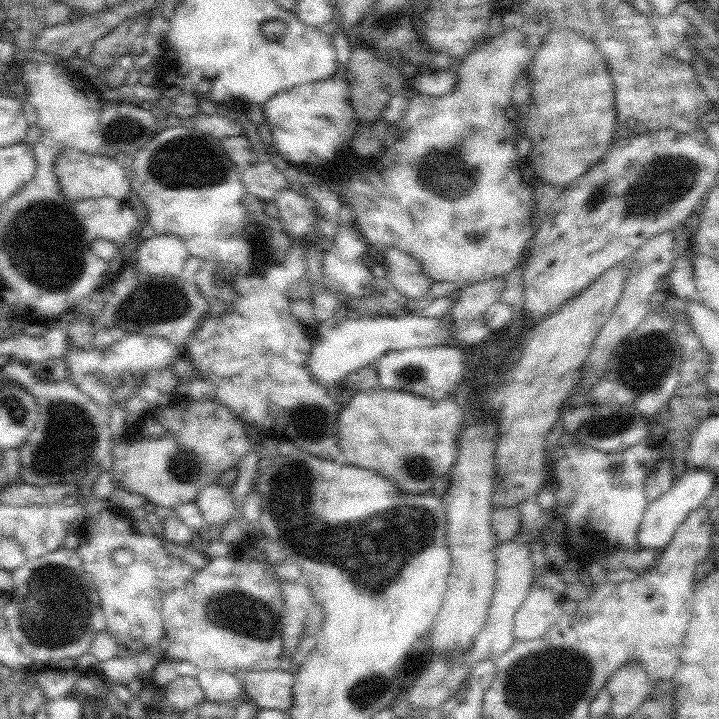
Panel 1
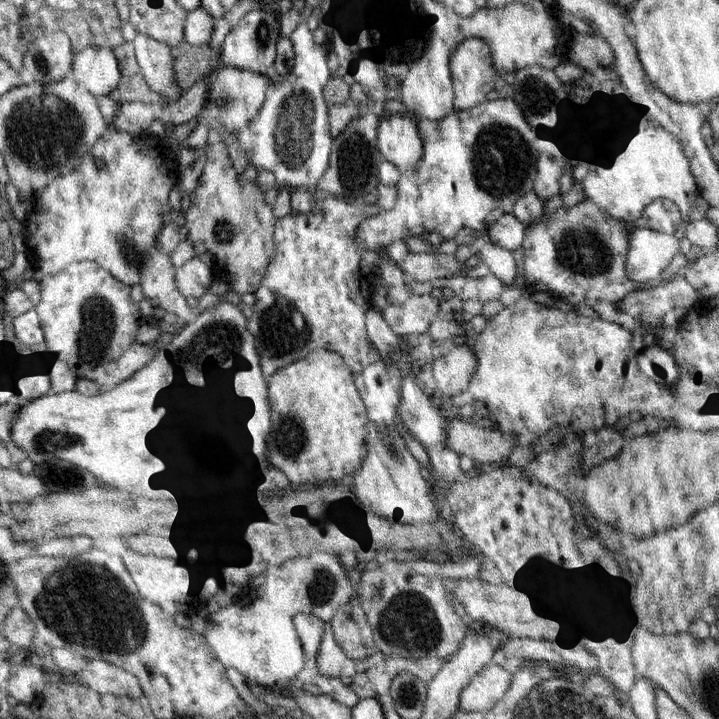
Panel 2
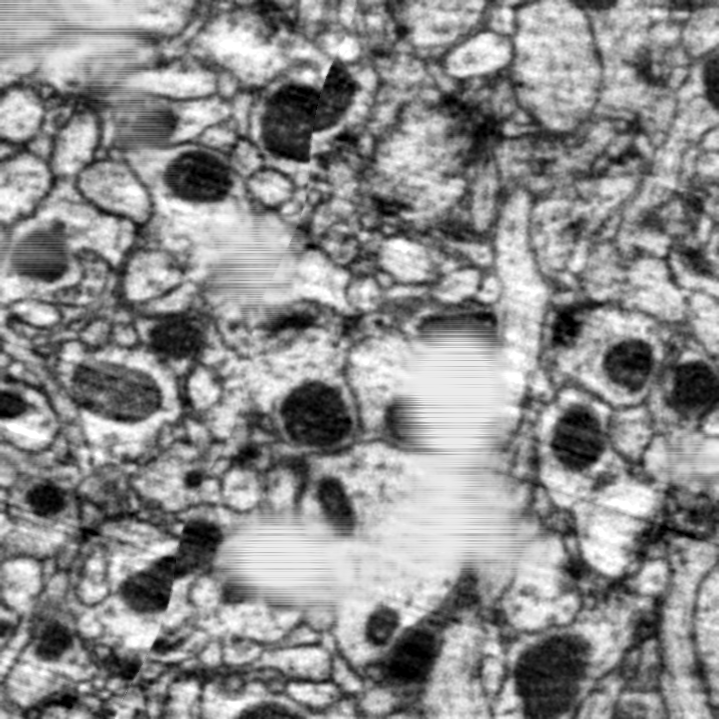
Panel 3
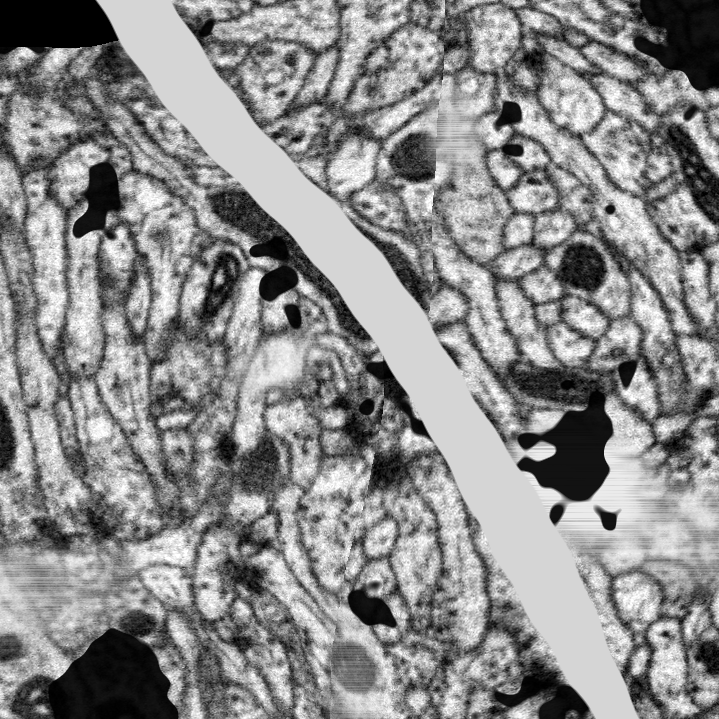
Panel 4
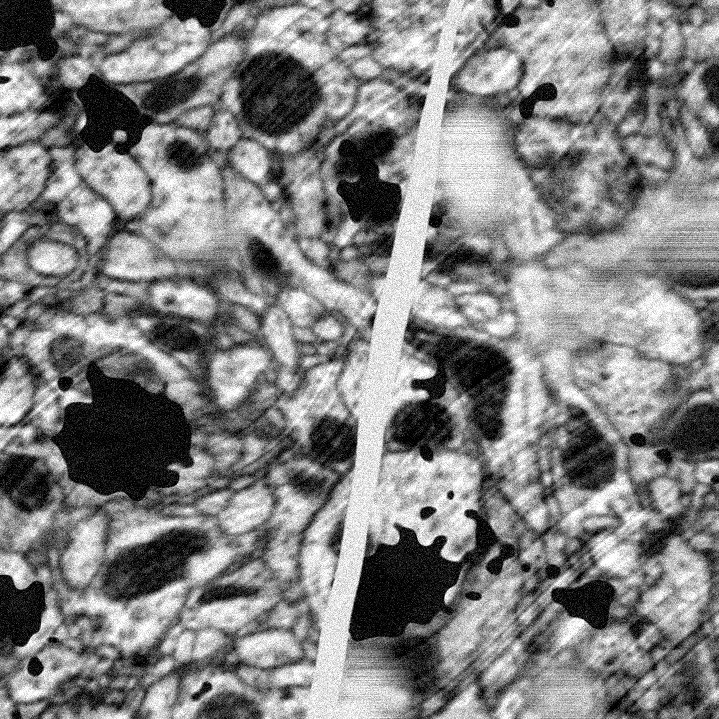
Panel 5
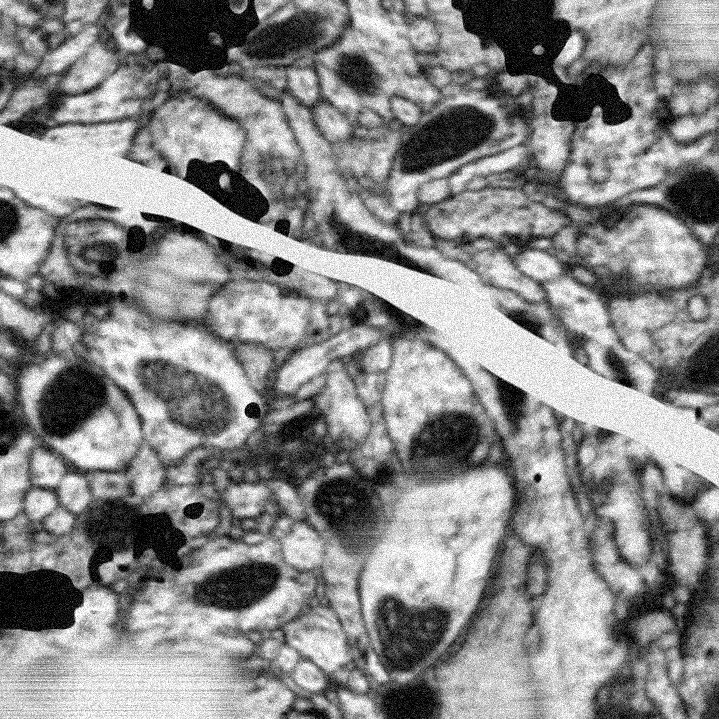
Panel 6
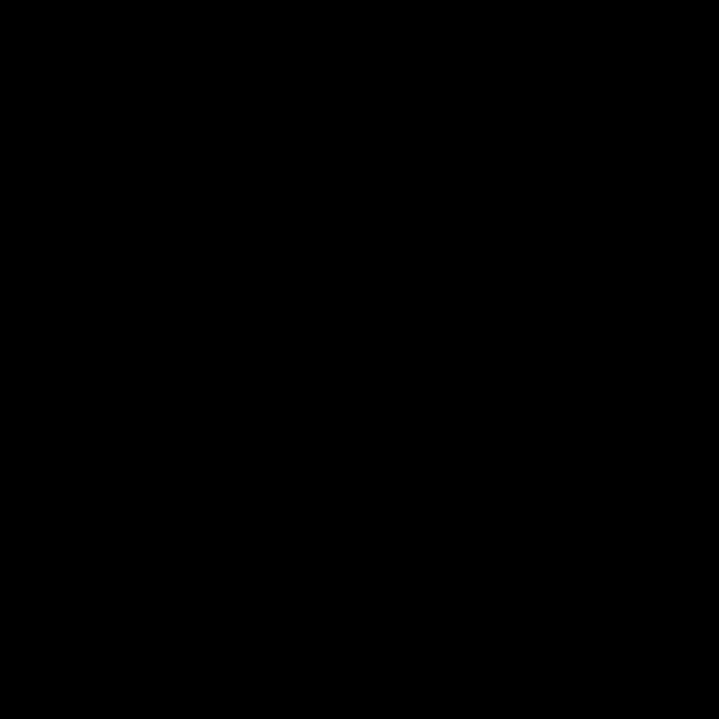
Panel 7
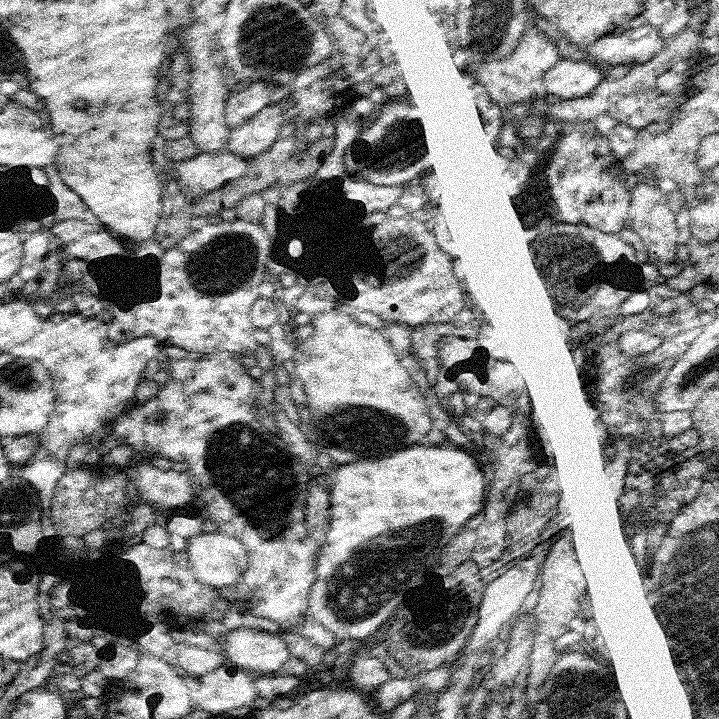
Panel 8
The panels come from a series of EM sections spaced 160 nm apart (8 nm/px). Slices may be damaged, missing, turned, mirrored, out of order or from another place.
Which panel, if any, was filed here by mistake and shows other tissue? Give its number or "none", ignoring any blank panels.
4

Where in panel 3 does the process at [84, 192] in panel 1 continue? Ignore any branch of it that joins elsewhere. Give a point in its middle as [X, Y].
[111, 186]

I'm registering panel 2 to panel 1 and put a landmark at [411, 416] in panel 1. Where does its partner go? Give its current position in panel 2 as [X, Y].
[330, 425]

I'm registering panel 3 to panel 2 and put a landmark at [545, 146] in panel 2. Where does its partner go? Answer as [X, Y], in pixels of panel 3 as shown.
[193, 136]

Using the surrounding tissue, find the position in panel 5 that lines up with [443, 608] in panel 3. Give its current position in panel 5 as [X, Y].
[451, 622]

